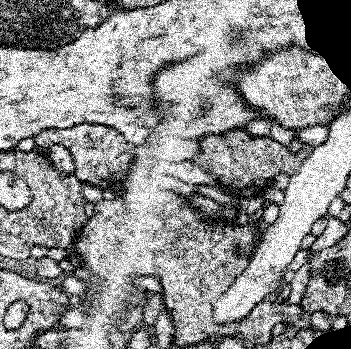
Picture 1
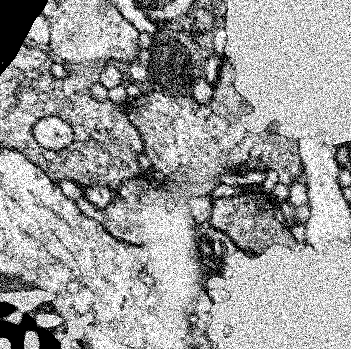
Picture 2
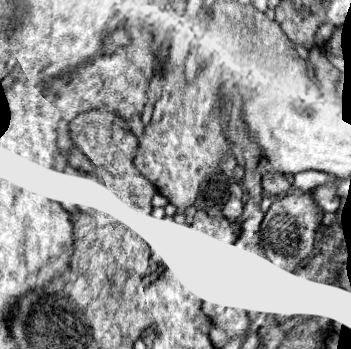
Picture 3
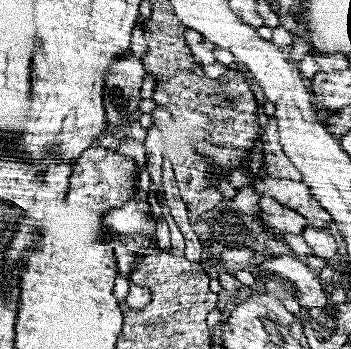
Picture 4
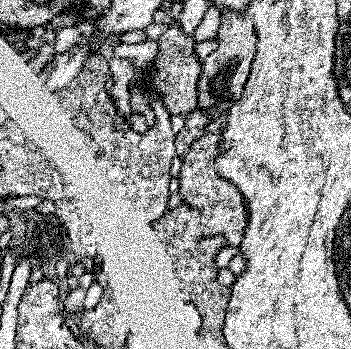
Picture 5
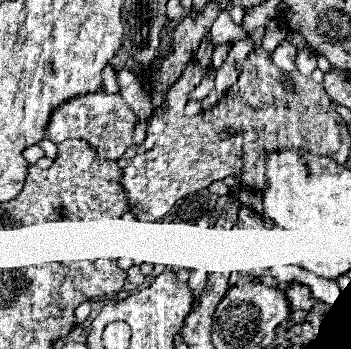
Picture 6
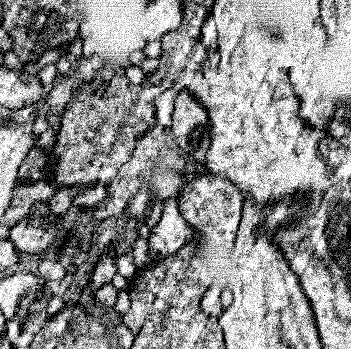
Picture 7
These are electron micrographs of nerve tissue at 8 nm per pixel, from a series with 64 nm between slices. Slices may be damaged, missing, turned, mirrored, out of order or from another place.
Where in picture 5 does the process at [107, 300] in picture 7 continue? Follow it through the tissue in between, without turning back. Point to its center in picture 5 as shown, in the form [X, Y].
[74, 301]

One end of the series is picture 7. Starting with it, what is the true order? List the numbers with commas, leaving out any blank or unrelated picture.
7, 4, 1, 2, 5, 6, 3

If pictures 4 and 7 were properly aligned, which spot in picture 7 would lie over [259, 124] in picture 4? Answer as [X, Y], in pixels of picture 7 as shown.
[54, 134]

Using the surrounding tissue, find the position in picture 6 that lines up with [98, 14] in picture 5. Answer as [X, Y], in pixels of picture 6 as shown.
[279, 20]

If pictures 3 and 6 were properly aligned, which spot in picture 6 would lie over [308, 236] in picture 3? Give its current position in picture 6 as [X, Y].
[270, 329]

